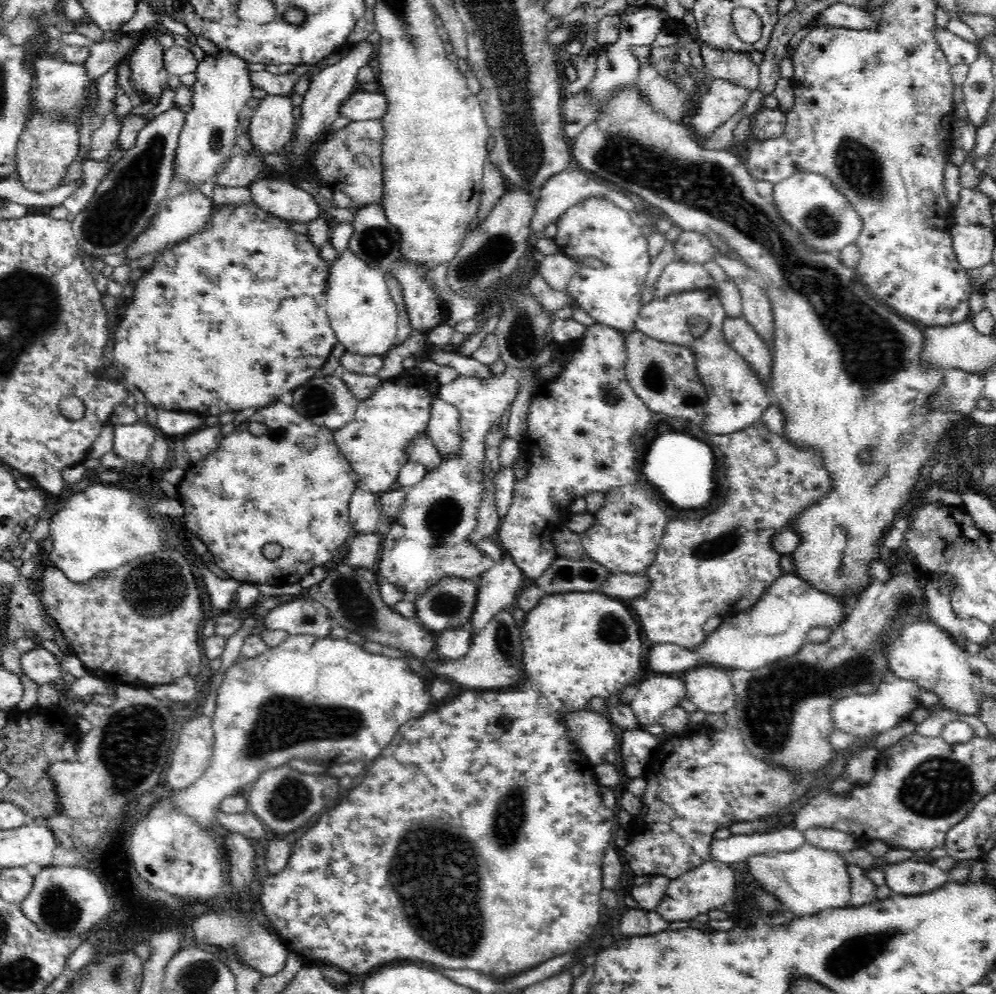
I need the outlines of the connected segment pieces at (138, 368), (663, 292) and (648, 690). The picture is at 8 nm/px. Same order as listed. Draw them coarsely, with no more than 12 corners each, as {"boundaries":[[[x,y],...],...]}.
{"boundaries":[[[253,201],[155,254],[114,332],[149,407],[288,398],[332,262]],[[674,260],[655,284],[655,298],[710,288],[702,264]],[[655,675],[629,704],[641,728],[687,698],[680,677]]]}

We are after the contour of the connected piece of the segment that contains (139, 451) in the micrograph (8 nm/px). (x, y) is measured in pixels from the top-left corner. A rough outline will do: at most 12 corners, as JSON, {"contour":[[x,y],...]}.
{"contour":[[143,422],[114,426],[112,451],[148,463],[158,430]]}

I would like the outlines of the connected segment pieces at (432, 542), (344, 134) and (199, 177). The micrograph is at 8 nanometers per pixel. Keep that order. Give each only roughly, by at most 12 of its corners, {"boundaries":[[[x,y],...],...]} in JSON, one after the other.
{"boundaries":[[[524,368],[460,376],[460,454],[406,493],[376,576],[413,599],[494,566],[478,526],[485,438]],[[382,119],[331,132],[310,157],[328,195],[384,199]],[[205,54],[175,153],[178,181],[213,181],[236,154],[248,61]]]}

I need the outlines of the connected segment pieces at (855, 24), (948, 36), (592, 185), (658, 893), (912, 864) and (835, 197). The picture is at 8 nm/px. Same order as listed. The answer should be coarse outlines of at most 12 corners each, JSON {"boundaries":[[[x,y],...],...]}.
{"boundaries":[[[836,2],[800,28],[787,55],[818,26],[854,30],[878,28],[876,18],[857,6]],[[936,27],[939,43],[951,64],[972,64],[976,42]],[[564,170],[540,189],[532,238],[591,196],[637,209],[626,193]],[[635,875],[630,890],[638,908],[656,911],[670,881]],[[933,863],[882,868],[893,895],[922,896],[948,882]],[[812,172],[773,186],[780,217],[818,252],[862,232],[834,183]]]}

